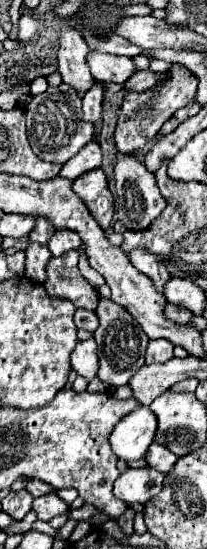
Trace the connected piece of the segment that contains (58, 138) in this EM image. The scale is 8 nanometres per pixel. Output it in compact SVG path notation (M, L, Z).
M65 83L59 87L49 87L45 93L31 97L25 115L29 145L33 153L43 161L63 165L75 157L89 141L93 141L95 129L81 117L81 97L77 97L77 93L69 93L69 89L65 89Z

